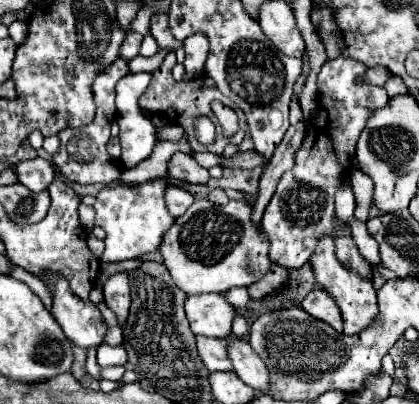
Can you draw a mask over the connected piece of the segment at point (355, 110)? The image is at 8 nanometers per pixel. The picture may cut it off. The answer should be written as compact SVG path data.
M339 56L327 60L317 76L317 114L307 120L307 134L295 154L295 166L281 176L261 220L271 244L269 258L283 268L301 268L309 260L317 236L333 236L333 228L337 228L335 194L351 172L357 138L371 110L385 106L389 100L383 86L359 82L365 70L363 64Z

